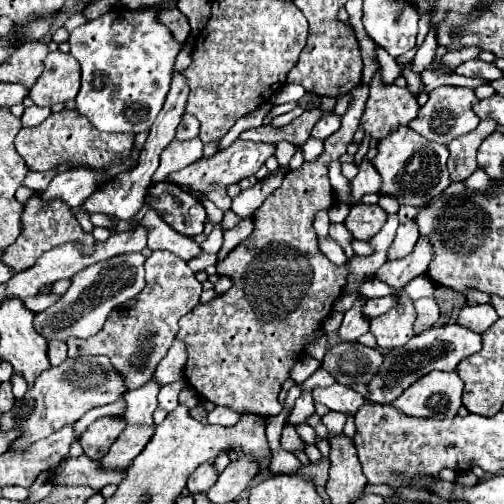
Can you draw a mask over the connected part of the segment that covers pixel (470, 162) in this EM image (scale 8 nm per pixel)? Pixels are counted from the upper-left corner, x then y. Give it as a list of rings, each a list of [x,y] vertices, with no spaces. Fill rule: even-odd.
[[[483,120],[475,130],[455,138],[449,144],[451,154],[449,154],[447,166],[449,166],[449,174],[453,182],[465,180],[477,168],[477,160],[475,160],[477,148],[491,132],[495,132],[495,128],[497,128],[495,120]]]

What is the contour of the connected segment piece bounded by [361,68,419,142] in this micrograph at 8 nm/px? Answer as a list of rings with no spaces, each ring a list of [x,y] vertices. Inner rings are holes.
[[[381,68],[375,70],[369,82],[369,98],[361,116],[361,128],[371,140],[383,140],[395,128],[409,124],[417,116],[417,98],[395,84],[383,84]]]

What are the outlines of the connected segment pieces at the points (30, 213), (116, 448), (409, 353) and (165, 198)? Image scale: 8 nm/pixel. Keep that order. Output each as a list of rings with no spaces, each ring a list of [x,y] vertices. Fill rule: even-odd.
[[[35,192],[35,194],[29,198],[29,202],[25,204],[25,212],[23,212],[21,222],[23,222],[21,236],[19,236],[11,246],[5,248],[5,254],[3,254],[3,258],[1,258],[1,260],[3,260],[5,264],[9,264],[15,272],[29,268],[31,264],[35,264],[35,260],[37,260],[43,252],[47,252],[47,250],[51,250],[51,248],[55,248],[55,246],[59,246],[59,244],[65,244],[65,242],[69,242],[69,240],[83,240],[83,244],[91,244],[91,240],[93,240],[93,234],[91,234],[91,232],[85,232],[85,230],[81,228],[81,224],[79,224],[77,218],[73,216],[69,204],[65,204],[65,202],[59,200],[59,198],[55,198],[55,200],[43,200],[39,192]]]
[[[131,424],[121,432],[121,436],[111,444],[109,452],[99,460],[103,470],[125,470],[135,456],[141,454],[145,444],[151,440],[153,430],[151,428],[131,428]]]
[[[447,324],[441,328],[429,328],[423,334],[413,336],[405,346],[385,352],[387,364],[383,364],[383,372],[379,372],[379,376],[375,376],[375,380],[371,380],[367,400],[377,402],[377,404],[389,404],[419,376],[425,376],[431,370],[453,372],[463,358],[479,352],[479,348],[483,348],[483,336],[473,332],[467,326]]]
[[[155,182],[149,186],[145,204],[149,204],[173,230],[183,236],[197,236],[203,232],[205,208],[189,192],[171,182]]]

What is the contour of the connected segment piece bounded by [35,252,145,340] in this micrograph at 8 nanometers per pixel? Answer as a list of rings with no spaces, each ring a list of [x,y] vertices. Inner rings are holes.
[[[137,252],[85,268],[83,272],[79,272],[79,276],[73,276],[71,288],[63,294],[63,298],[57,304],[49,306],[47,310],[35,316],[35,328],[39,328],[39,334],[47,340],[67,340],[67,336],[89,338],[97,334],[103,328],[109,312],[137,296],[145,286],[143,262],[145,256]]]

